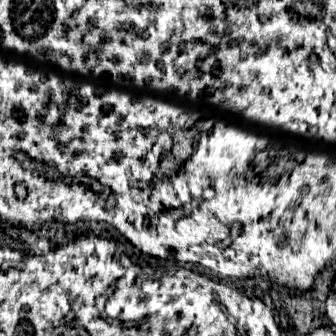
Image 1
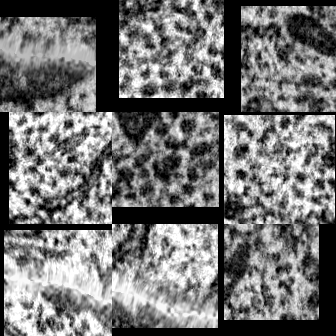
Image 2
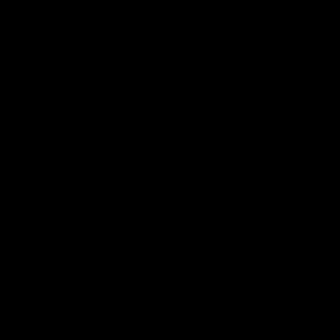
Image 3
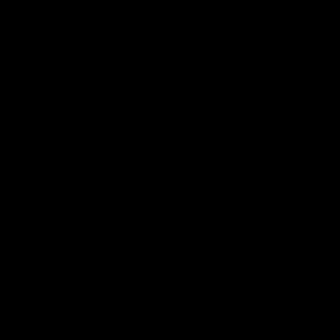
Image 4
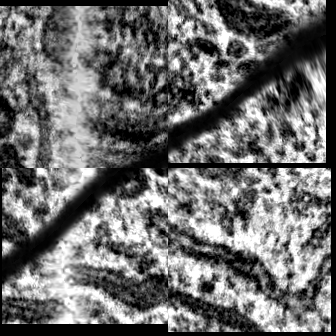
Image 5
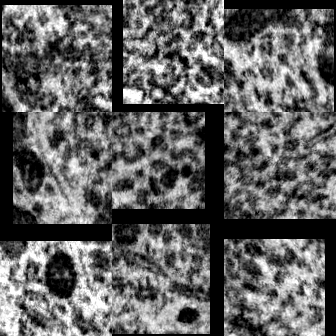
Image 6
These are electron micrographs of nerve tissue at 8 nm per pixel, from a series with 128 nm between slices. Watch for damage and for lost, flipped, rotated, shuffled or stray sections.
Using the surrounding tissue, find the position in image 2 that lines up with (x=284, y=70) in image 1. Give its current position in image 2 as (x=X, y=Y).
(x=256, y=257)

